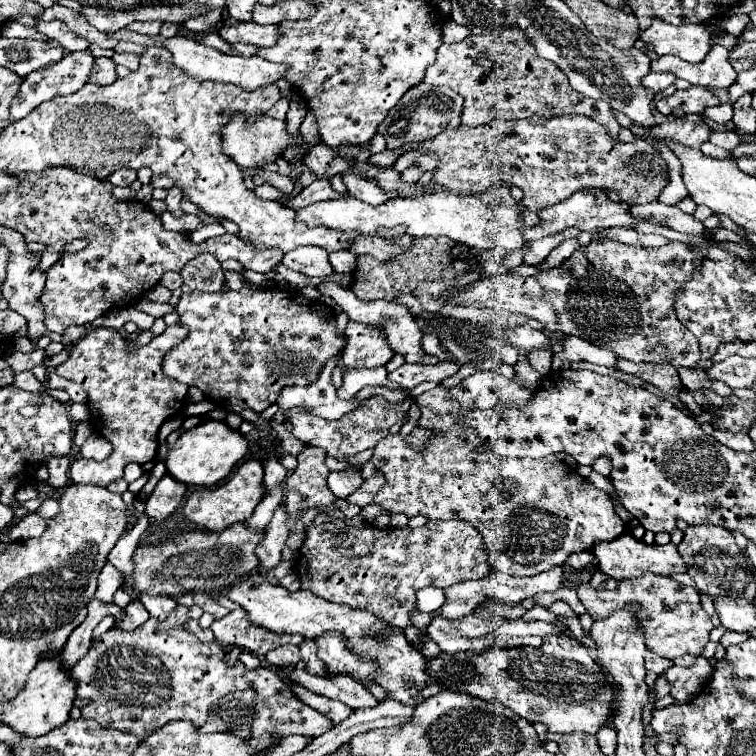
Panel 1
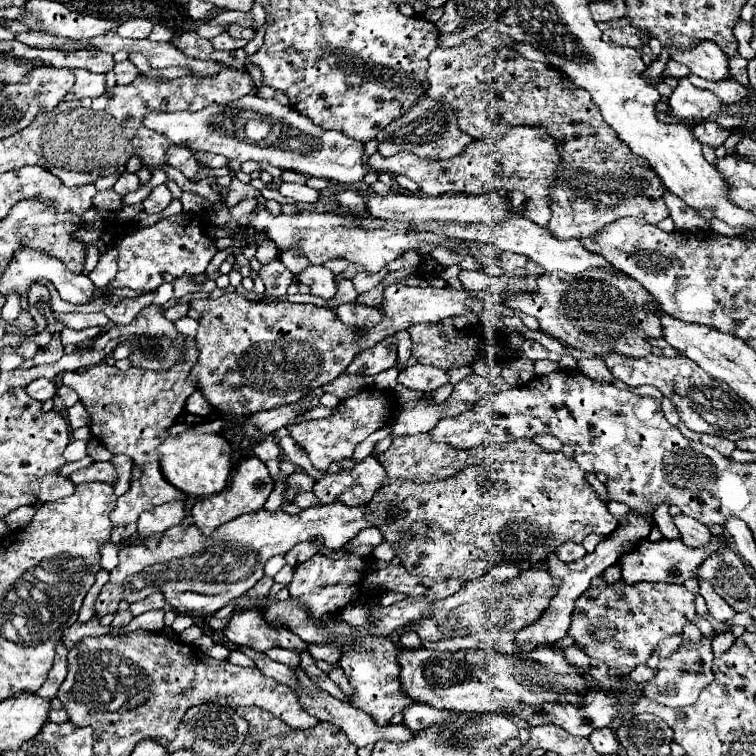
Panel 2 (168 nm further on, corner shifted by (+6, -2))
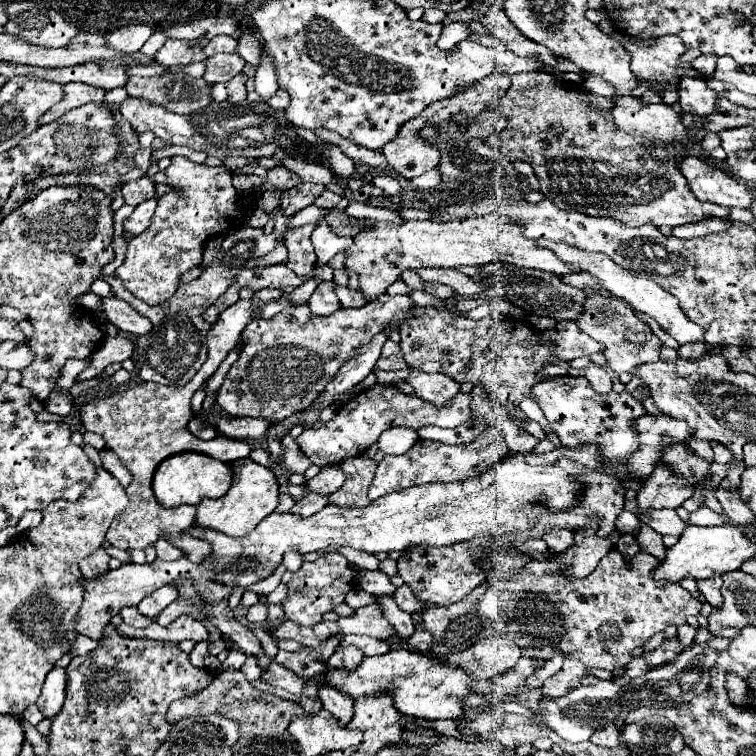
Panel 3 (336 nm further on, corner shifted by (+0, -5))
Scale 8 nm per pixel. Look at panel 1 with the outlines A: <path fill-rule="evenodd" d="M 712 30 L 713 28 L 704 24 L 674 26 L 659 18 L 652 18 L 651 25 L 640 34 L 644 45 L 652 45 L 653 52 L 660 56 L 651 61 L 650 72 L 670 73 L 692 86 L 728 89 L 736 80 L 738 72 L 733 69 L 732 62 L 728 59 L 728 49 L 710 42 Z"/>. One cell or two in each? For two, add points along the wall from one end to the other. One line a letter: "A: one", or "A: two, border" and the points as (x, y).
A: two, border (712, 45), (704, 57), (697, 62), (689, 62), (672, 54), (660, 56)

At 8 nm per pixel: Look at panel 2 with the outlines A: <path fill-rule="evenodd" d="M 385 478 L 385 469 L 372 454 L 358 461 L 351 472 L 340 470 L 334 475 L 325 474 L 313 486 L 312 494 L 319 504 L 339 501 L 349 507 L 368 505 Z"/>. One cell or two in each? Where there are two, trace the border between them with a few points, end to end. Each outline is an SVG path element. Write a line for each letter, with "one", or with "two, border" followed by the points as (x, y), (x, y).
A: two, border (350, 472), (349, 474), (353, 482), (336, 500)

